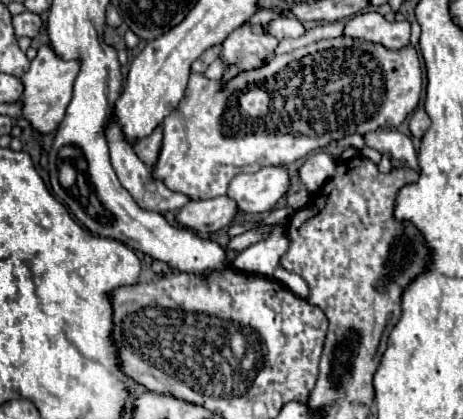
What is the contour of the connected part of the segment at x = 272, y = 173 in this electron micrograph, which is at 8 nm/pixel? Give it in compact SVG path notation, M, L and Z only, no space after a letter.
M268 166L254 174L238 174L228 186L228 196L236 200L240 212L266 212L276 206L288 188L286 168Z

